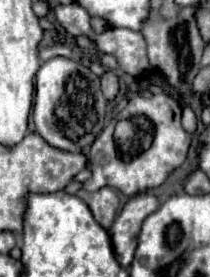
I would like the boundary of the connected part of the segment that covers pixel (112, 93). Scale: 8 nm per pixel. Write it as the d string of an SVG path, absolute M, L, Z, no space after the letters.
M106 71L102 77L102 93L108 101L114 101L114 97L118 95L118 77L112 71Z

